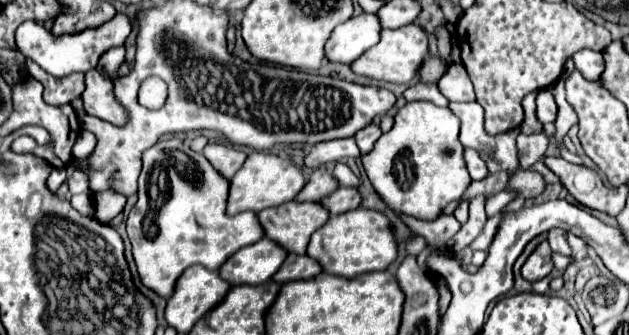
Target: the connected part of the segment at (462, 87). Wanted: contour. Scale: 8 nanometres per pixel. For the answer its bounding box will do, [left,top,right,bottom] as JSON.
[438,64,474,102]

